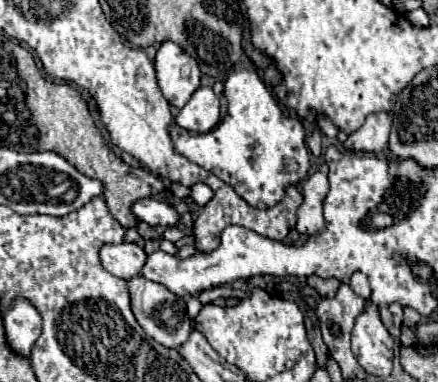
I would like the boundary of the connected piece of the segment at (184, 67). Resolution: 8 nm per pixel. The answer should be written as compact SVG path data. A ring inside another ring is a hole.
M162 42L158 46L154 68L164 98L176 108L182 108L200 86L202 72L198 62L174 42Z

